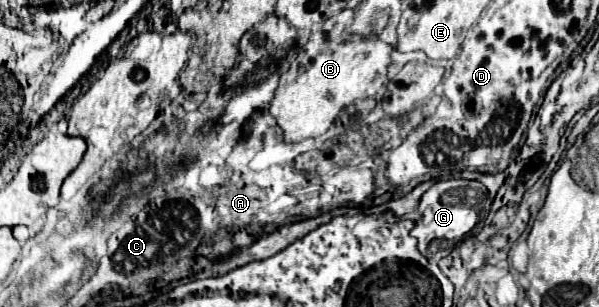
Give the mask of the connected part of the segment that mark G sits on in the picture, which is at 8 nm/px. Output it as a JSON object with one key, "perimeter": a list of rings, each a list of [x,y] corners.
{"perimeter":[[[469,179],[437,181],[437,183],[421,197],[421,203],[419,203],[419,209],[417,209],[419,215],[421,215],[421,219],[417,221],[415,229],[411,231],[411,235],[419,241],[419,251],[421,251],[423,255],[429,255],[427,247],[429,247],[429,243],[431,243],[433,239],[445,239],[445,241],[453,241],[453,243],[465,239],[471,231],[475,231],[479,225],[485,223],[485,219],[487,219],[487,215],[489,215],[489,211],[491,211],[491,203],[493,203],[493,199],[489,197],[487,187],[485,187],[481,181],[469,181]]]}

